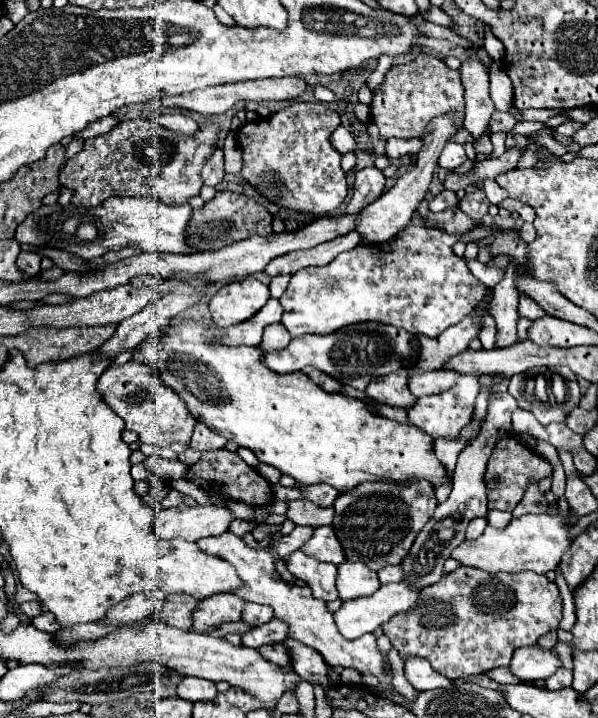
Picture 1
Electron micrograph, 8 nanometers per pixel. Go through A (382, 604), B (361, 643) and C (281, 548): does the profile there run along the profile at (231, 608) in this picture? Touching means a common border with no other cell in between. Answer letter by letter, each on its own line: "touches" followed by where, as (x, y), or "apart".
A: apart
B: touches (239, 596)
C: apart

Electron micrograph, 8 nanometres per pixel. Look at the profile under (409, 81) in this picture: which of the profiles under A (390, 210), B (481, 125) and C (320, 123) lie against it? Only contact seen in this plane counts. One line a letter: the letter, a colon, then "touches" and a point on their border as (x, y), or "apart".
A: touches (438, 117)
B: touches (463, 97)
C: apart

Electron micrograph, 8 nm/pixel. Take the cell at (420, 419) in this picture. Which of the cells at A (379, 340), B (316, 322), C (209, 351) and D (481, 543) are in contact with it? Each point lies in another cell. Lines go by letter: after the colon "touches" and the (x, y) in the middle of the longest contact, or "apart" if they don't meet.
A: apart
B: apart
C: touches (423, 430)
D: apart

